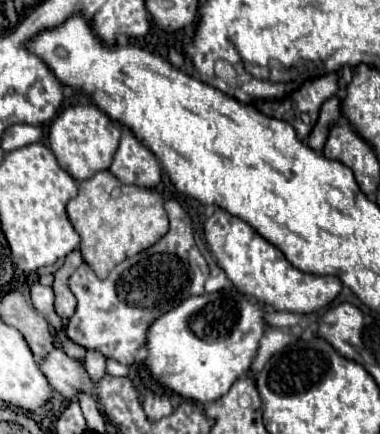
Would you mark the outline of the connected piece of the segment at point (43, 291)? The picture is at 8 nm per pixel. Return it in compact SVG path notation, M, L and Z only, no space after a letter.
M35 282L35 284L31 286L31 304L33 304L33 308L35 308L37 312L41 312L41 314L49 320L49 324L51 324L53 330L55 330L57 344L61 344L61 342L59 342L61 318L59 318L59 314L57 314L55 308L53 308L53 288Z

